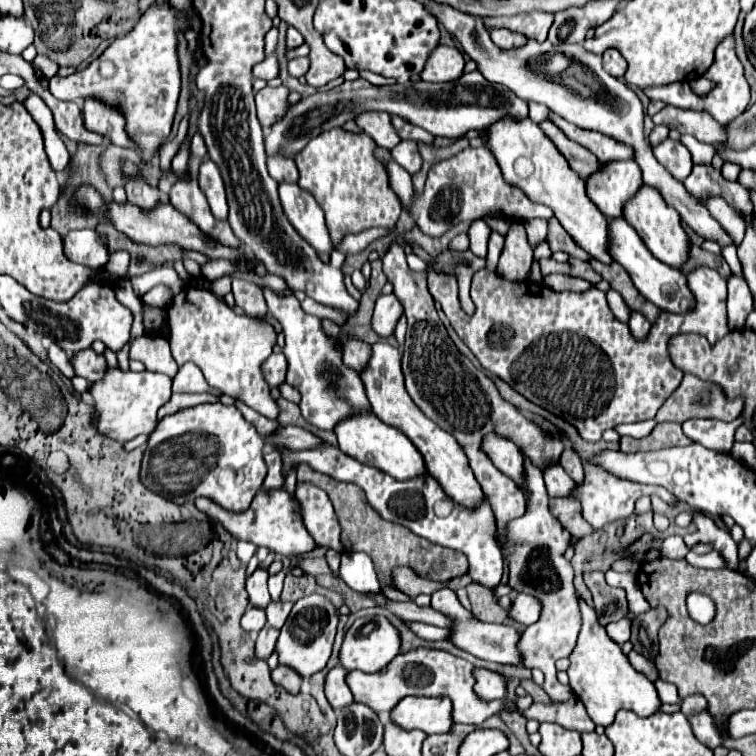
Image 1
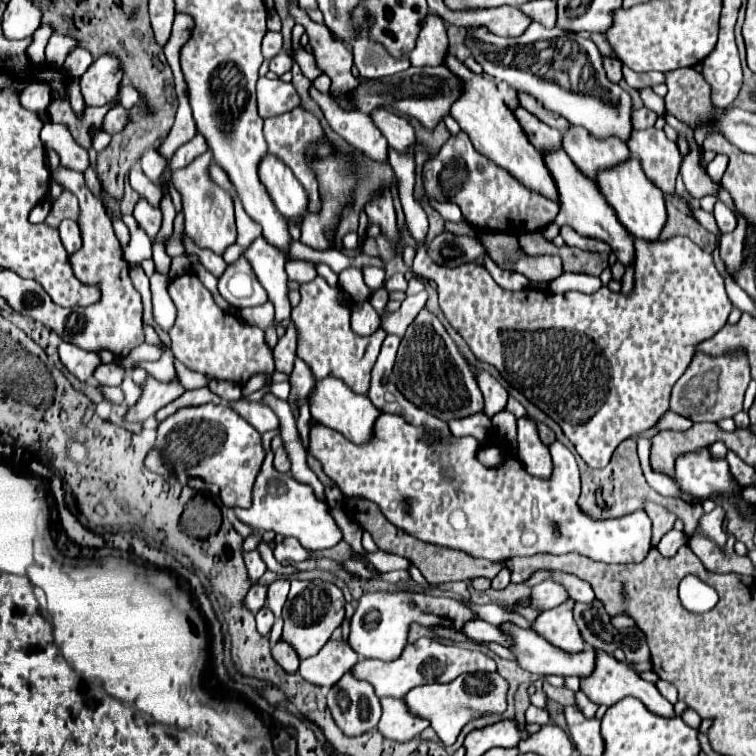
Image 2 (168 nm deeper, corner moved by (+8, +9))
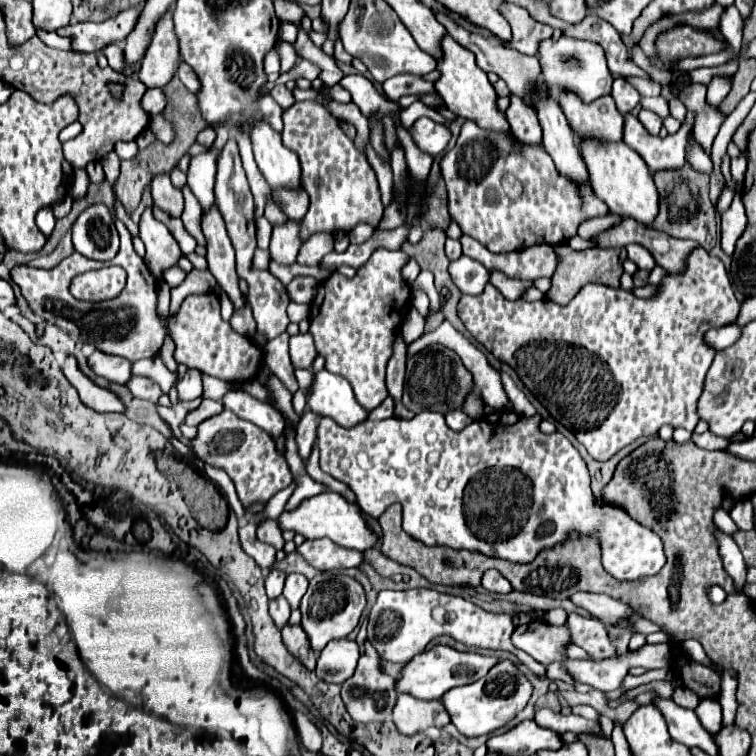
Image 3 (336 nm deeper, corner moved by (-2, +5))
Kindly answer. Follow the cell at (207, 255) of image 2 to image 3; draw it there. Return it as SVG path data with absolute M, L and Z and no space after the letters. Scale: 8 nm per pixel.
M159 176L153 178L151 182L151 196L153 196L153 204L159 206L161 210L165 210L167 214L175 214L181 216L184 210L184 197L179 188L175 188L169 180L169 176Z

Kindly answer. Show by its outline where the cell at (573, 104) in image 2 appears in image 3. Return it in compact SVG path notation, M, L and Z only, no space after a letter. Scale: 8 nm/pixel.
M563 36L557 42L547 40L541 44L537 58L541 62L543 80L551 86L551 90L575 90L575 94L579 94L585 102L593 102L595 98L611 92L613 78L607 68L605 54L599 46L591 46L591 42L575 42Z

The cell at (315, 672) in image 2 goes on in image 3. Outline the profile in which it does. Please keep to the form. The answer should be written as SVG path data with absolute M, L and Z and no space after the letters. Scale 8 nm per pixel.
M341 638L331 640L325 650L319 654L315 672L321 680L331 684L343 684L355 672L359 660L359 646L353 640Z

